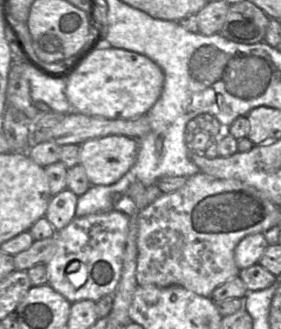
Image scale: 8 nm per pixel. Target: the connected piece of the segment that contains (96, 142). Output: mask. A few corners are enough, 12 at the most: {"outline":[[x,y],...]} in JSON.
{"outline":[[124,135],[80,145],[92,185],[112,185],[135,164],[138,140]]}

